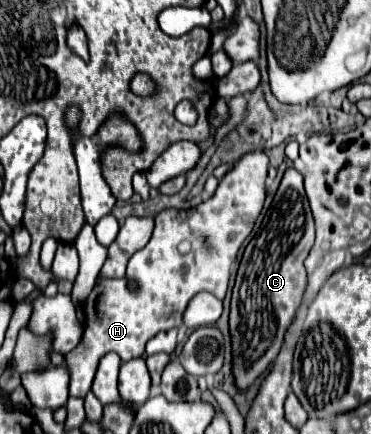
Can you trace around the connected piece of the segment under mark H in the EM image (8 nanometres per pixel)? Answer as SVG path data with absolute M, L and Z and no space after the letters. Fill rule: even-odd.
M263 151L245 153L225 173L219 181L219 189L209 201L189 211L161 211L155 217L151 241L129 259L127 275L121 279L105 279L94 286L84 304L84 332L83 323L75 317L70 295L58 293L51 299L43 294L37 297L27 327L37 336L51 332L55 335L53 351L63 353L64 362L71 369L69 395L87 395L97 363L105 353L117 353L122 362L139 358L145 353L145 343L157 331L179 327L185 307L197 293L209 291L217 299L225 297L237 251L263 209L267 165L269 157ZM129 279L135 283L133 291L129 289ZM77 345L79 349L75 349Z

